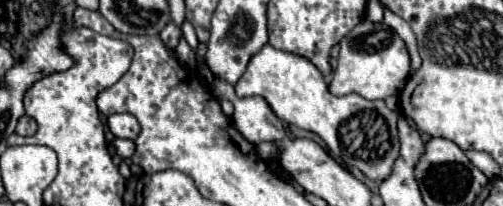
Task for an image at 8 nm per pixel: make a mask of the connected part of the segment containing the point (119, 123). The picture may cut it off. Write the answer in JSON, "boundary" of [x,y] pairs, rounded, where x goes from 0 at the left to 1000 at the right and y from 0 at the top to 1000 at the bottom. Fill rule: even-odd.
{"boundary":[[[256,549],[217,558],[213,568],[213,617],[229,665],[241,665],[241,675],[268,675],[276,655],[276,636],[280,636],[276,587]]]}

